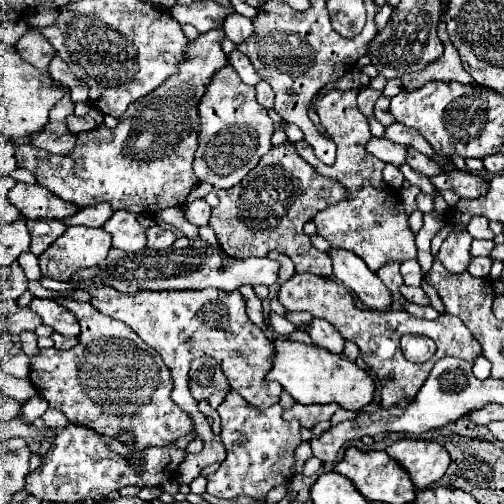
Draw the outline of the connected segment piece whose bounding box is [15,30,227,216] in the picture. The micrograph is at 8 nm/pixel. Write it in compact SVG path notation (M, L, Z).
M213 30L195 38L189 48L183 50L177 76L169 76L169 80L149 92L149 96L135 100L113 130L101 124L97 130L77 134L73 156L53 156L23 144L15 148L17 166L33 172L37 184L79 208L109 202L113 210L155 216L155 212L163 208L181 206L197 184L191 168L199 140L197 104L213 74L227 64L227 56L221 50L223 36L223 30Z

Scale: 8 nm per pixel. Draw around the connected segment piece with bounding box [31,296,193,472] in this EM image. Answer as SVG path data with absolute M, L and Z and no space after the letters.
M55 296L53 300L79 318L79 344L71 350L41 350L31 358L31 382L49 406L61 410L69 422L87 426L113 440L117 440L123 430L133 434L129 442L133 454L127 456L127 460L135 472L141 472L137 466L145 448L173 444L179 436L193 430L189 416L171 400L173 380L169 368L127 324L101 316L91 304L63 296Z

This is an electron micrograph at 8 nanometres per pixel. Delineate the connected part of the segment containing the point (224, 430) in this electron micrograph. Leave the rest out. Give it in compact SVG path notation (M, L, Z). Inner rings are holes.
M229 392L227 398L217 408L217 414L221 418L221 440L225 444L227 458L217 472L207 476L207 492L217 498L235 498L235 496L265 498L271 488L287 484L289 482L287 476L293 476L295 448L301 444L299 438L301 426L313 428L317 422L329 420L337 410L339 410L337 404L311 404L311 406L295 404L285 412L279 404L275 404L263 410L245 404L245 400L237 396L237 392ZM297 420L301 422L301 426L297 424Z

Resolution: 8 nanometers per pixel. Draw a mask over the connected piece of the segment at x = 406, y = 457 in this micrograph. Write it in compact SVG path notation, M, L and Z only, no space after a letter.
M405 438L391 444L385 452L409 472L419 490L427 490L435 484L451 462L447 450L433 440Z

